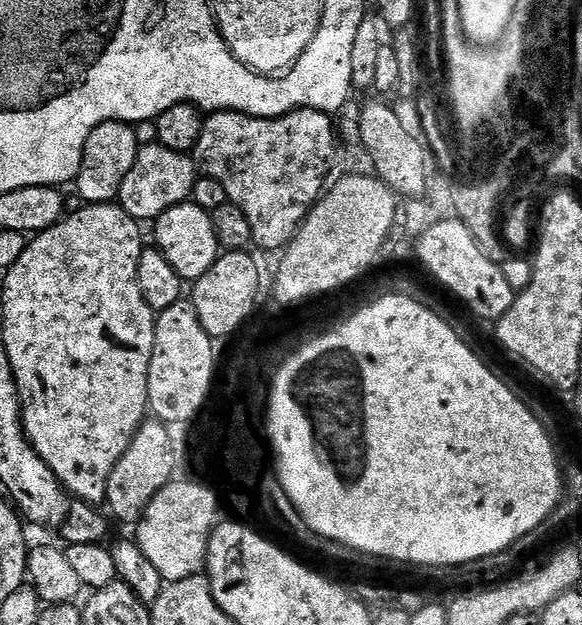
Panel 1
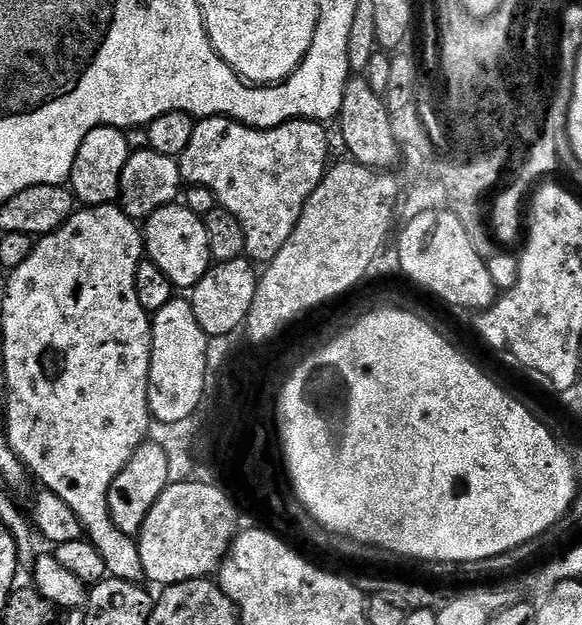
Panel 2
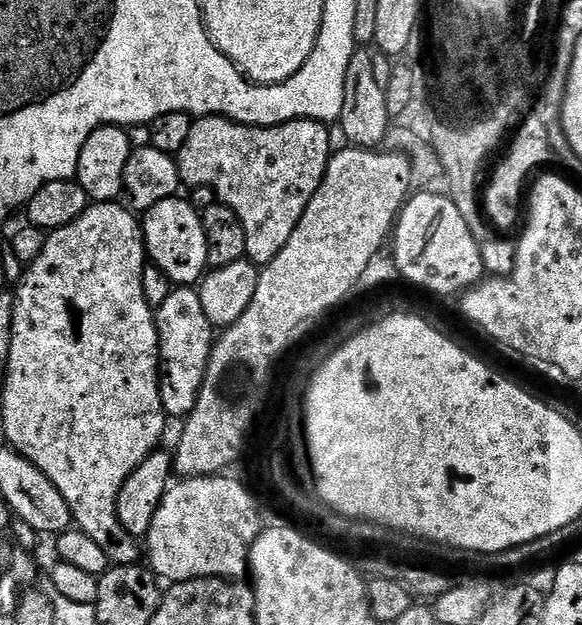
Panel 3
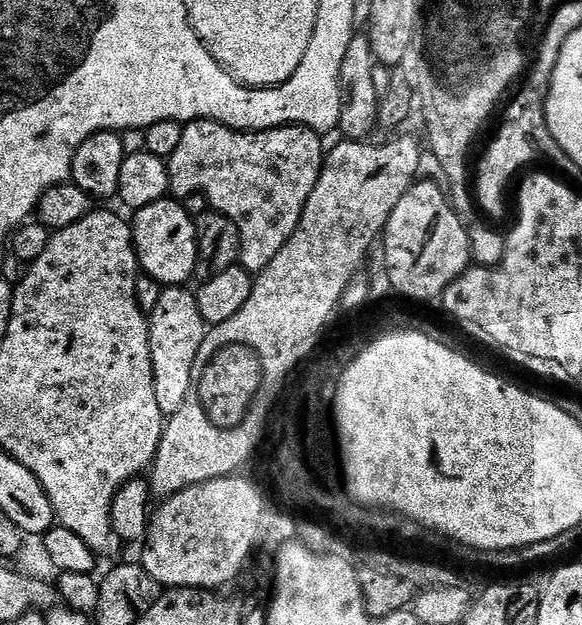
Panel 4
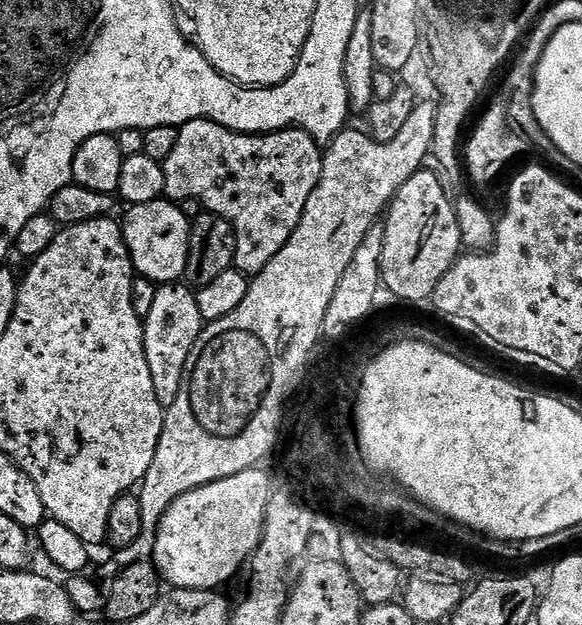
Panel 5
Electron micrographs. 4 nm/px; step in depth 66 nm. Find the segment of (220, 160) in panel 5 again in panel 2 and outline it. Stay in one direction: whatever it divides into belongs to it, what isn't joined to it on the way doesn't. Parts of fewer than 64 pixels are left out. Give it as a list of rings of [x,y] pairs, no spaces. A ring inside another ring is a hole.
[[[206,116],[196,120],[190,146],[180,157],[180,179],[189,185],[200,185],[213,192],[219,207],[226,209],[242,226],[247,259],[267,265],[294,234],[294,226],[316,187],[329,167],[328,132],[318,120],[287,120],[276,128],[250,128],[227,116]]]

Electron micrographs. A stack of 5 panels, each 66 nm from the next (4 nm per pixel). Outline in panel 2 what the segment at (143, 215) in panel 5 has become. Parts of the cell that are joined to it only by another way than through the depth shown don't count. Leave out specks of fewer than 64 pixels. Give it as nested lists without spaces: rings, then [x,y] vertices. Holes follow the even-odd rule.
[[[173,202],[150,214],[143,225],[142,235],[147,259],[152,259],[157,270],[176,288],[195,288],[213,263],[204,221],[183,203]]]

